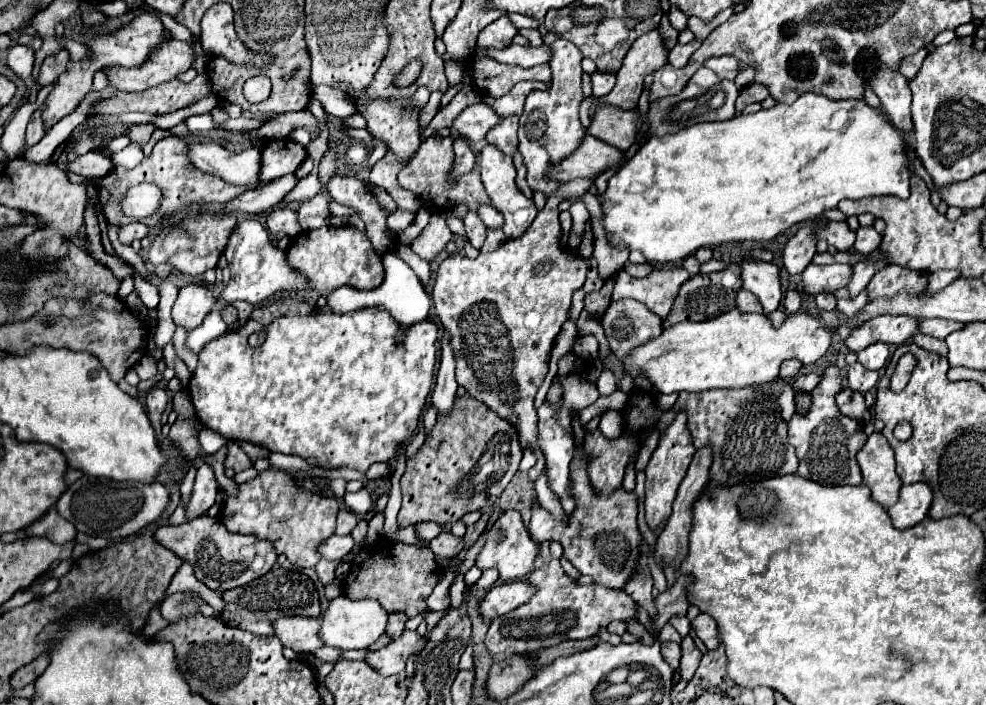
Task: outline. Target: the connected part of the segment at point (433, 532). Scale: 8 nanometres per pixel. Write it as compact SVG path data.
M420 522L420 524L414 524L414 528L416 528L416 540L418 542L434 540L440 534L438 524L434 524L434 522Z

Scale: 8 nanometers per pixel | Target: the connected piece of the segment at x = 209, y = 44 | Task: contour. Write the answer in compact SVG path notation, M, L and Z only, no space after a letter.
M220 2L208 8L208 12L202 18L202 36L200 44L206 52L206 56L222 56L234 64L268 64L270 56L250 52L236 36L234 24L232 24L232 12L230 4Z

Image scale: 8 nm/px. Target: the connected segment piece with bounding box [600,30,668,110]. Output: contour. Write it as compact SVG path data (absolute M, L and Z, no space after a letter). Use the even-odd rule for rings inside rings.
M658 30L640 36L634 42L634 48L630 48L630 52L626 54L620 72L616 74L616 86L600 102L622 110L634 110L642 94L644 78L662 68L666 62L668 56L666 52L662 52L662 44L658 44Z

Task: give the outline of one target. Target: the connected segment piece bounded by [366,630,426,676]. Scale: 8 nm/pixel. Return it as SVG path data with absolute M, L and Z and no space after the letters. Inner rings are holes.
M404 630L398 638L392 638L388 646L368 652L366 662L382 676L392 676L392 674L402 672L406 668L406 660L410 656L418 656L424 644L426 640L422 636L418 636L416 632Z

